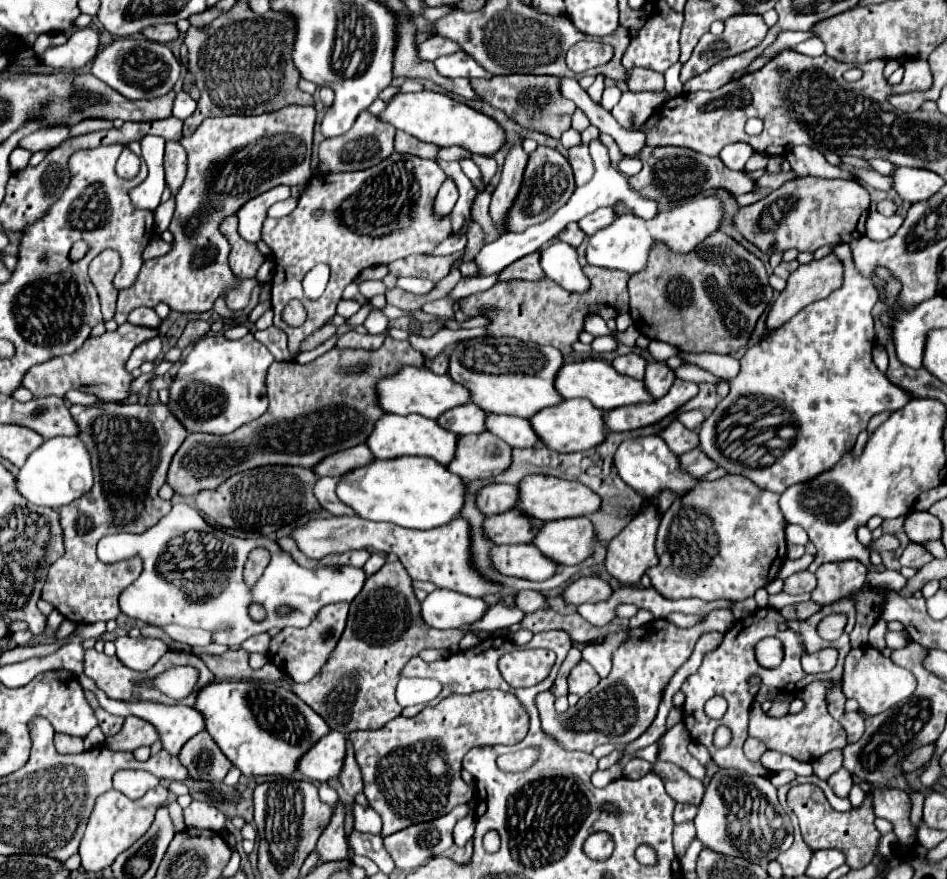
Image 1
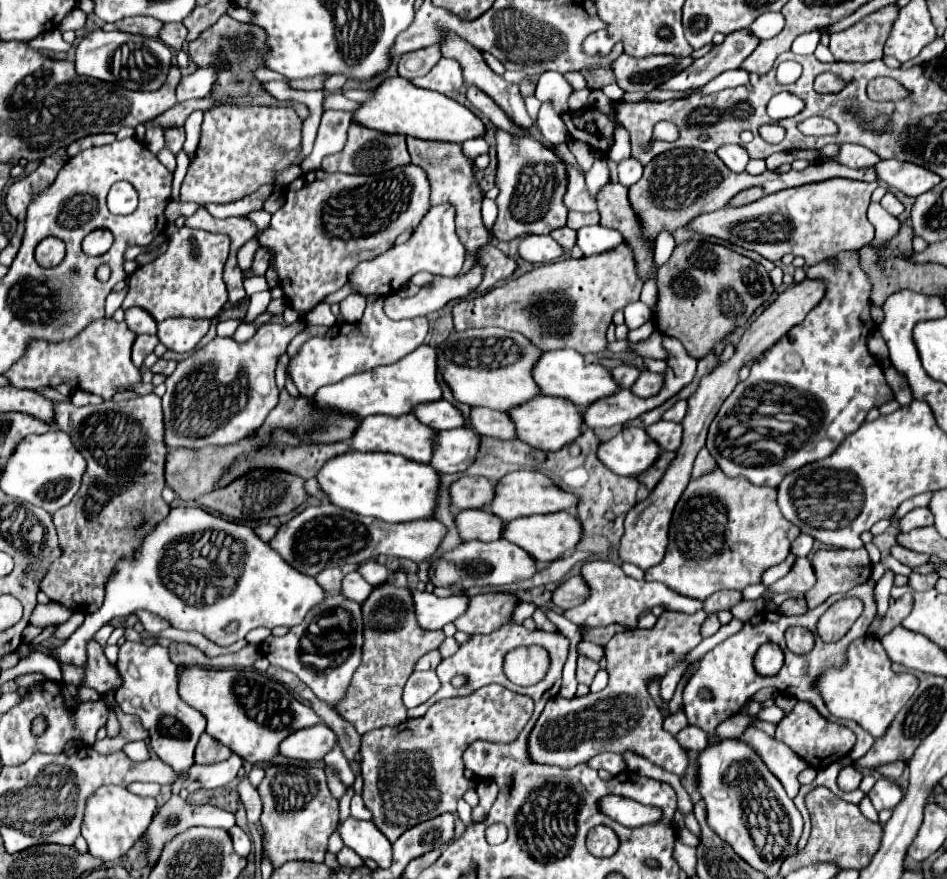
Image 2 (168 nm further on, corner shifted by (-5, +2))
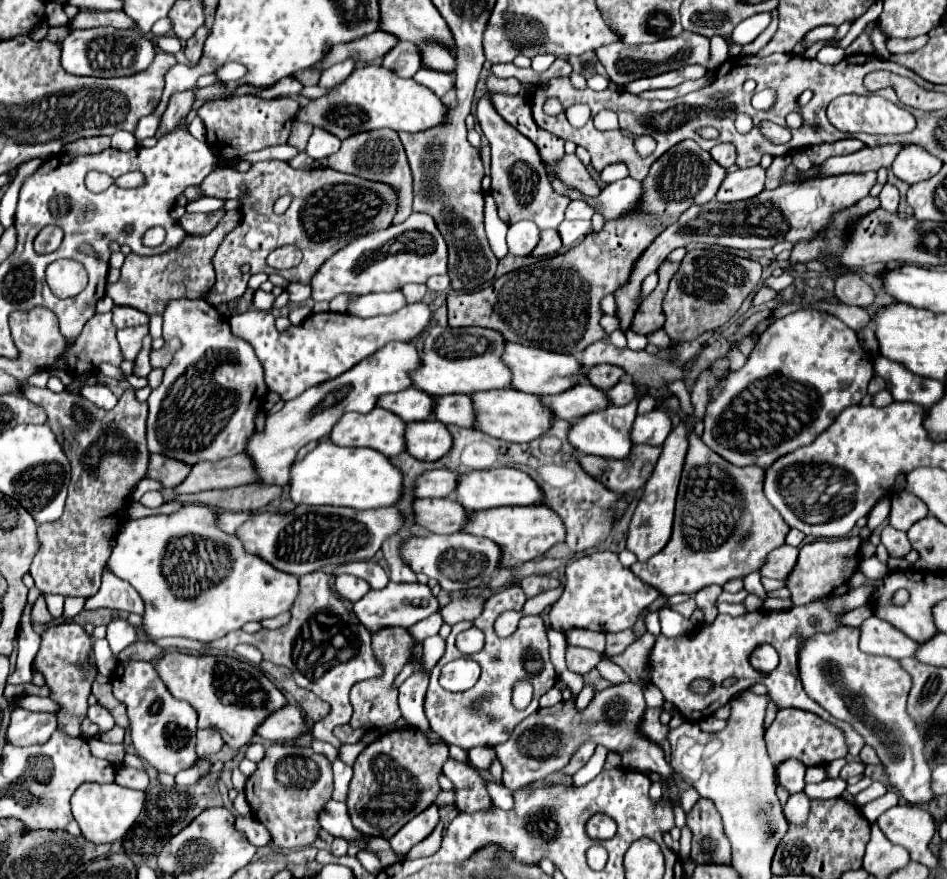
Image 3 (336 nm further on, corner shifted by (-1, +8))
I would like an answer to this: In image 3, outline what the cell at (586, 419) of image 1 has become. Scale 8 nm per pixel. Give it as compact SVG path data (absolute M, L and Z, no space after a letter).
M492 389L492 391L476 391L470 395L474 405L474 425L472 429L482 431L490 437L508 441L508 443L528 443L548 431L552 417L544 411L538 395L524 395L512 389Z

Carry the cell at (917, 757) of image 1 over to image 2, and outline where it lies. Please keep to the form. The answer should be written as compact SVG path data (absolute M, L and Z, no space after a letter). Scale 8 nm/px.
M894 761L894 763L888 763L888 765L882 765L878 771L880 771L880 775L884 775L886 779L898 779L900 775L902 775L902 771L906 769L906 765L908 763L904 763L904 761Z

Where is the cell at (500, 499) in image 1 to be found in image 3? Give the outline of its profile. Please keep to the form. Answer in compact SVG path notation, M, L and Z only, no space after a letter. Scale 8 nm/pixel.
M446 469L424 471L414 481L414 497L450 497L456 487L456 475Z

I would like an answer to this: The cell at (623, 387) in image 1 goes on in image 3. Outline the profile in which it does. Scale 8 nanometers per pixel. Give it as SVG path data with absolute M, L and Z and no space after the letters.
M516 343L504 345L502 361L512 373L510 387L532 395L558 395L560 391L568 391L568 387L576 385L572 375L580 373L580 363L574 355L556 355L538 347L520 347Z

